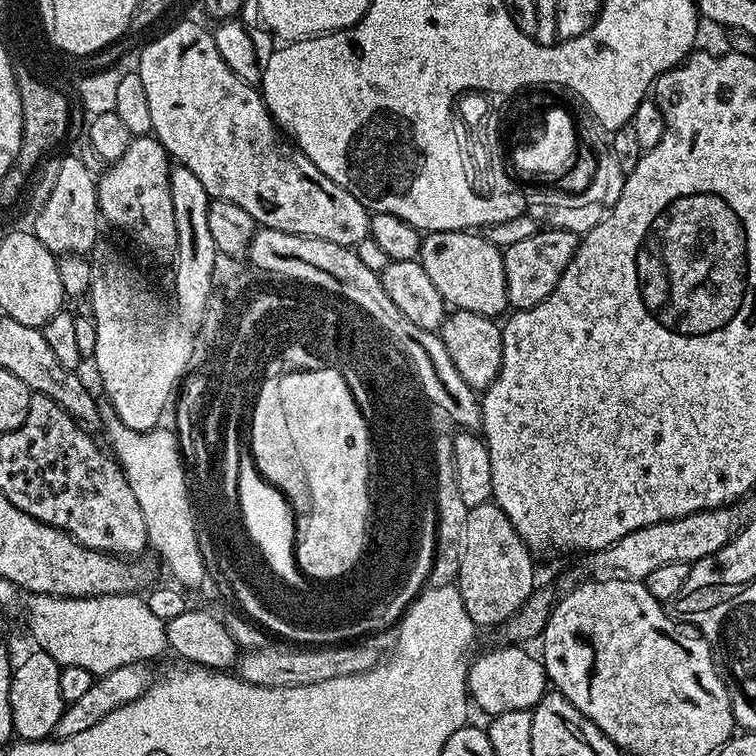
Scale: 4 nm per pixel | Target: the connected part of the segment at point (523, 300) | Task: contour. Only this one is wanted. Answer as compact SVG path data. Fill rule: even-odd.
M541 227L530 238L503 249L509 305L513 309L523 310L538 306L550 298L550 294L554 294L554 286L558 286L558 278L562 278L566 266L570 266L580 242L581 237L570 230Z

